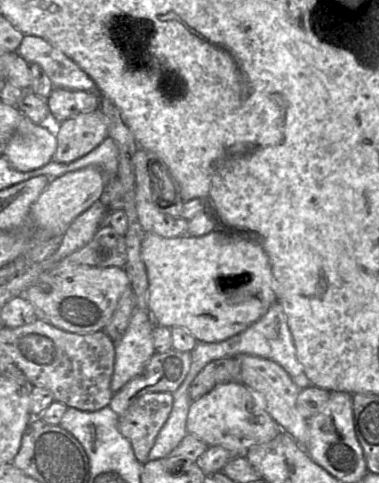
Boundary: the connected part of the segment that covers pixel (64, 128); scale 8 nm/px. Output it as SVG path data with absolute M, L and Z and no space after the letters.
M99 109L70 117L55 127L57 148L53 160L73 162L95 149L107 136L107 119Z

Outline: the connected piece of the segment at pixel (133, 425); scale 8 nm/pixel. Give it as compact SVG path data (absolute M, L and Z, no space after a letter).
M150 392L139 397L119 417L119 430L129 440L137 460L144 464L173 406L170 392Z

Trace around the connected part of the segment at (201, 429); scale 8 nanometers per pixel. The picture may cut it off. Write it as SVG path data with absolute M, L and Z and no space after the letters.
M241 382L218 384L208 393L192 400L186 428L187 432L208 446L221 445L233 453L244 456L249 447L271 441L281 430L256 393Z

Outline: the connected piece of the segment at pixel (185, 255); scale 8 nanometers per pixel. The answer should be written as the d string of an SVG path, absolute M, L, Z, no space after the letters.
M219 225L214 231L200 237L186 234L168 238L145 233L141 258L148 279L148 310L155 324L184 328L197 342L220 342L242 332L276 302L270 261L261 244Z

